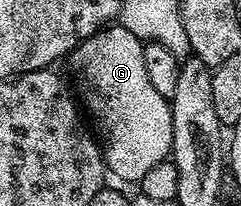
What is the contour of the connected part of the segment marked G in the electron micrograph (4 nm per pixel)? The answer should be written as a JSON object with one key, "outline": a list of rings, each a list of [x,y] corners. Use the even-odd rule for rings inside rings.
{"outline":[[[107,25],[101,31],[92,33],[68,56],[68,64],[74,70],[74,79],[78,82],[77,94],[83,108],[90,110],[94,118],[93,130],[100,140],[102,158],[106,161],[107,172],[126,183],[141,184],[144,173],[156,165],[167,162],[173,149],[173,123],[171,100],[165,99],[148,78],[144,69],[144,43],[128,29],[120,25]]]}

